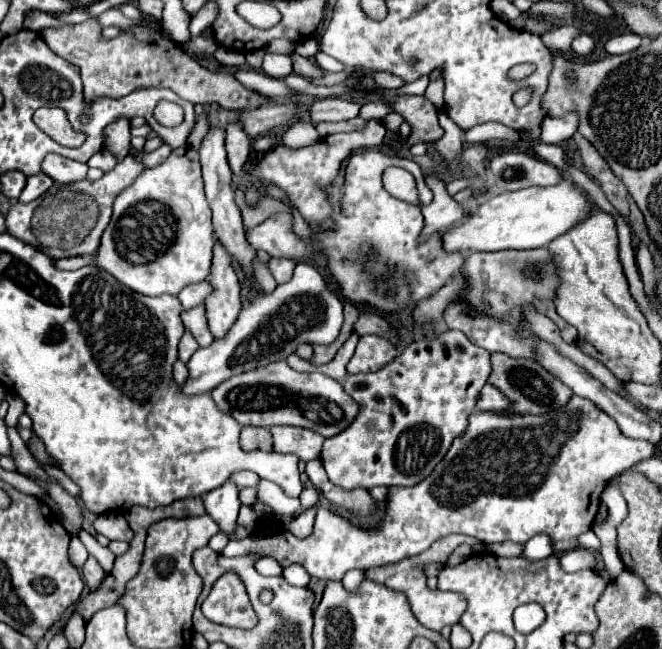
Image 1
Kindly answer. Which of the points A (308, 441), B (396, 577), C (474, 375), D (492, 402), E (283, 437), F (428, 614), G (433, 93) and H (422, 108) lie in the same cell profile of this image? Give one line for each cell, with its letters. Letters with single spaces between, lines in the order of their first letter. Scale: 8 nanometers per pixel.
A E
B F
C
D
G
H

